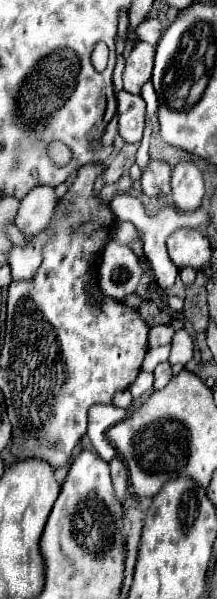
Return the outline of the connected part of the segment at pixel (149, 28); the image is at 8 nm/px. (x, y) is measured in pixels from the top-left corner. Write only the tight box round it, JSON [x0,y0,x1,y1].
[135,17,163,45]

